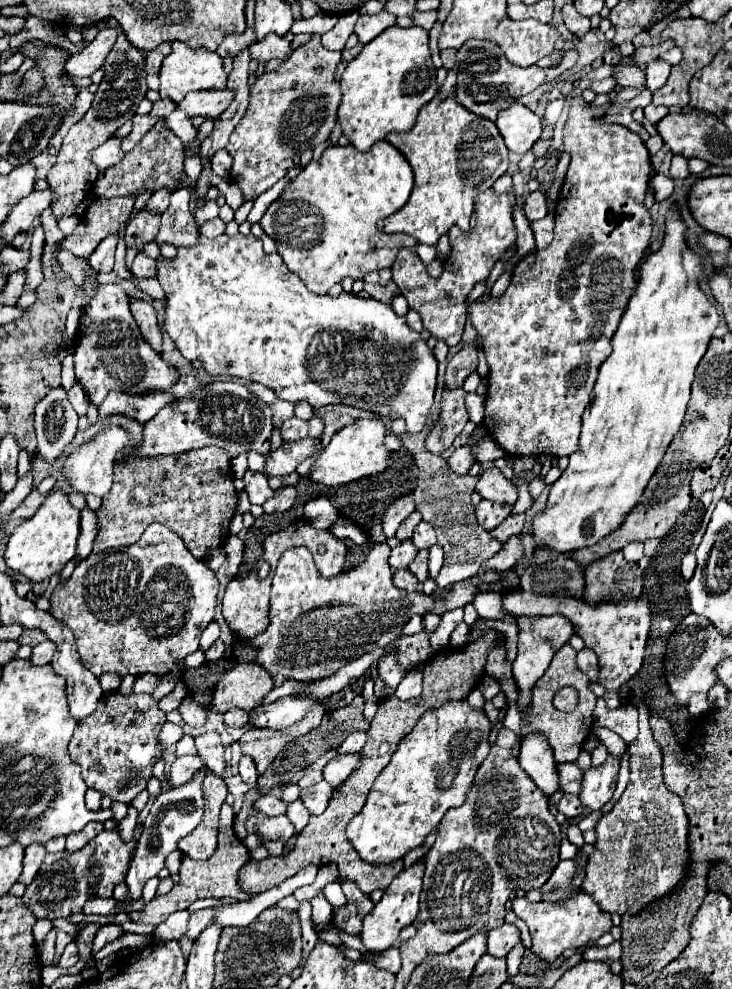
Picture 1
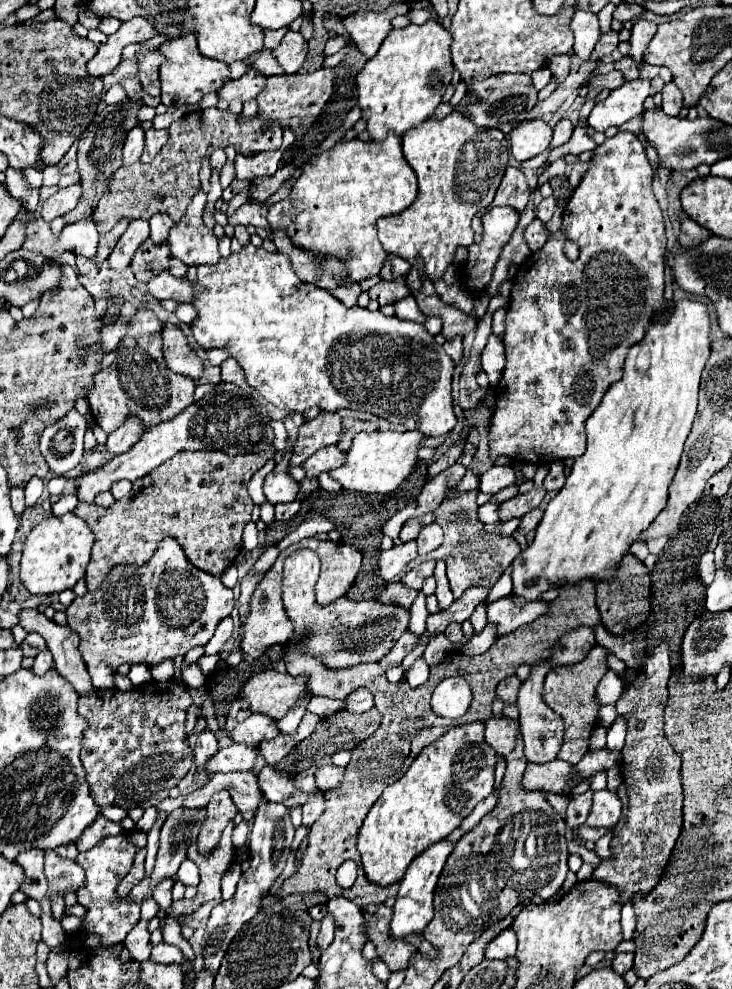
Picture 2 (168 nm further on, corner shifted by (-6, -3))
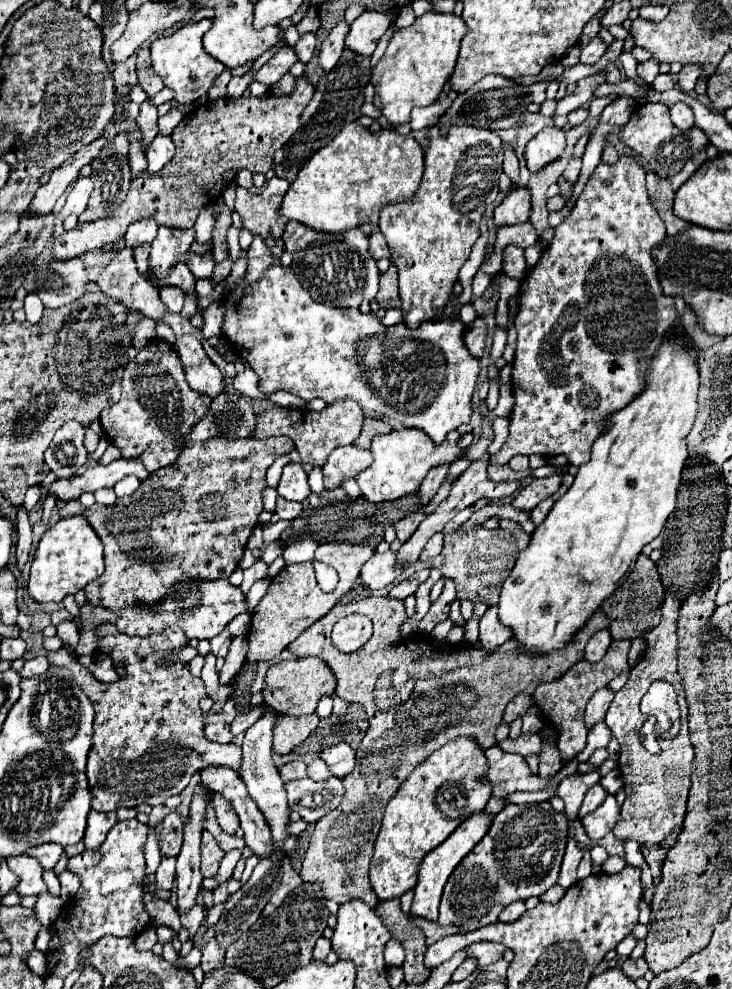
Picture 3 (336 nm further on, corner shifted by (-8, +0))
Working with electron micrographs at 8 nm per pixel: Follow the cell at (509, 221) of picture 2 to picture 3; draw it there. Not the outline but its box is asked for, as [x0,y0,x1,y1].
[495,187,531,225]

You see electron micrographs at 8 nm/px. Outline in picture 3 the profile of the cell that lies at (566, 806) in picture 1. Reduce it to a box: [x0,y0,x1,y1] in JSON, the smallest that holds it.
[579,785,607,817]

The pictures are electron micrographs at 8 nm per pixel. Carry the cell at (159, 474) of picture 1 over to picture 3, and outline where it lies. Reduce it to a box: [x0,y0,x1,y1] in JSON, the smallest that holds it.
[59,437,295,613]

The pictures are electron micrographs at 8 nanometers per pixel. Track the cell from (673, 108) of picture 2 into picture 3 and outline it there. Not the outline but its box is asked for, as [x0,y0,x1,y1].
[669,103,695,131]

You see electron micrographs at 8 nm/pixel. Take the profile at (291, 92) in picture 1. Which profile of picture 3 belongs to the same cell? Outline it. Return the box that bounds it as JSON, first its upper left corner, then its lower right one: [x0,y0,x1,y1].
[271,73,295,95]

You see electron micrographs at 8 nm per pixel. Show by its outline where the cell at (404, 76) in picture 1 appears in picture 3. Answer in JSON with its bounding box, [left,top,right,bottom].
[373,11,465,125]

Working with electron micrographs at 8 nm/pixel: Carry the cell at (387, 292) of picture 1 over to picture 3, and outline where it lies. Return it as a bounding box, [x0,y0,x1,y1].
[377,265,399,309]

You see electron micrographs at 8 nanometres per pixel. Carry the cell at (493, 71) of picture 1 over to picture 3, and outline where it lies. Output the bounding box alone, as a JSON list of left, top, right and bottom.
[439,75,531,135]

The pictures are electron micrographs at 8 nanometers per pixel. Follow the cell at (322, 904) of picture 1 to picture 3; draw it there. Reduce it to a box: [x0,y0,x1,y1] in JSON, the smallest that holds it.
[313,937,331,961]

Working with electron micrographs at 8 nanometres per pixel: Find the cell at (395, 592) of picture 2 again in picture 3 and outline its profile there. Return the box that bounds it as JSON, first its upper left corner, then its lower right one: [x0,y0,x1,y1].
[287,597,609,907]

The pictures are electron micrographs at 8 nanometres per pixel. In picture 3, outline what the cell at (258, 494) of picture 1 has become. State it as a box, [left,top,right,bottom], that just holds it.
[277,463,311,501]

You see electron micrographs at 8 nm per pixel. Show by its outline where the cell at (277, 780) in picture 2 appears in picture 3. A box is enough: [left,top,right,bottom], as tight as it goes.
[285,777,343,823]

